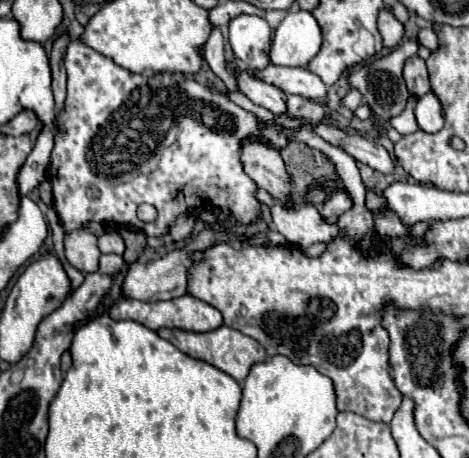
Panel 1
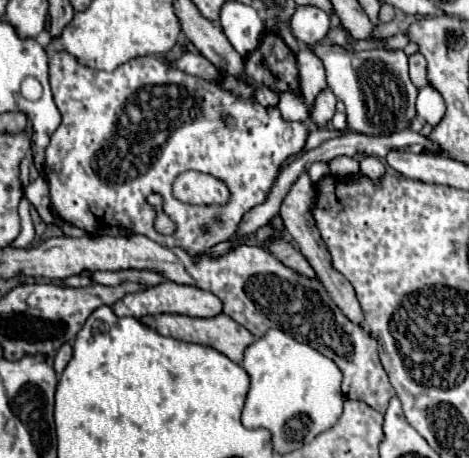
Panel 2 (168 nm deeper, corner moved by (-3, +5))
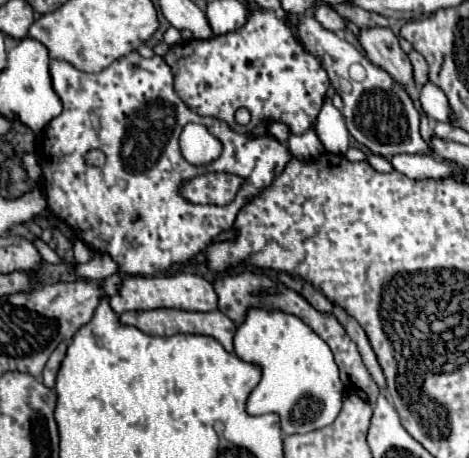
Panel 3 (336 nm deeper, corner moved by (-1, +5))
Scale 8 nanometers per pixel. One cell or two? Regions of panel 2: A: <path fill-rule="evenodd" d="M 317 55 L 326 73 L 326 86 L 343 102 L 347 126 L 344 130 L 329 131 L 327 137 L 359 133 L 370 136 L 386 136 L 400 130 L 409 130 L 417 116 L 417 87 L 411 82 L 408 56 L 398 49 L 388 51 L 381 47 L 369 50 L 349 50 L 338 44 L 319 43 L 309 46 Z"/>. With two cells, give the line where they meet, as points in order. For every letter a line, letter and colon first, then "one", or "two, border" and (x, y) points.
A: one

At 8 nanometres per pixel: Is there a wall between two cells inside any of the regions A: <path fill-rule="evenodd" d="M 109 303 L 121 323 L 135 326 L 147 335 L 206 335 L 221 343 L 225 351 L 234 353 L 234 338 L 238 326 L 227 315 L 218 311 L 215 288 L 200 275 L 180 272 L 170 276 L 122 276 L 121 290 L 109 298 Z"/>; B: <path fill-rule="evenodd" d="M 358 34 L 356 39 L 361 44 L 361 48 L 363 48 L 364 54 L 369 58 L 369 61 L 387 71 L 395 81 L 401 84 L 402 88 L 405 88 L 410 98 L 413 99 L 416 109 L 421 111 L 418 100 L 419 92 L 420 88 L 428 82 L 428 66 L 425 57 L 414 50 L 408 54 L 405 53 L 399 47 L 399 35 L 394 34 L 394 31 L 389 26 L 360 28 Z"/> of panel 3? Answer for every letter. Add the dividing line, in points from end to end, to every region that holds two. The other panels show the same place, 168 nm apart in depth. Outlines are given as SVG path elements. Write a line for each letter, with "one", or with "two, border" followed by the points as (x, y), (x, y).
A: two, border (217, 310), (202, 312), (159, 307), (147, 310), (128, 310), (117, 315)
B: two, border (408, 54), (412, 78), (419, 88)

